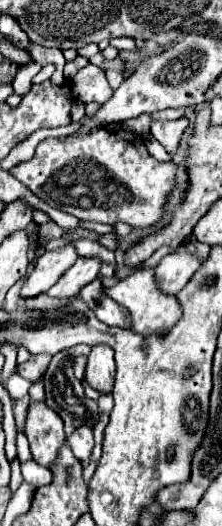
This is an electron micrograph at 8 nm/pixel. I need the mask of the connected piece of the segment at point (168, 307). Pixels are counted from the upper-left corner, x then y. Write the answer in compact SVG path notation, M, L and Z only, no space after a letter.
M143 269L143 271L131 273L129 277L121 279L117 285L101 289L101 293L105 293L115 303L129 309L131 321L133 321L133 331L141 333L141 335L165 333L171 325L175 325L177 317L181 315L181 307L177 305L175 297L165 297L163 293L157 293L157 287L153 281L153 269Z

